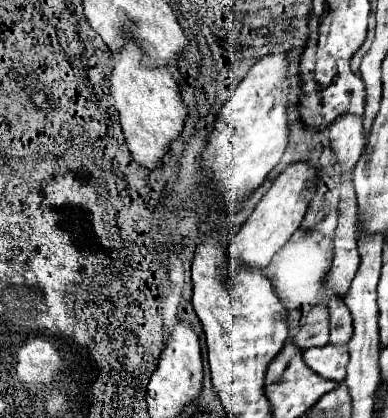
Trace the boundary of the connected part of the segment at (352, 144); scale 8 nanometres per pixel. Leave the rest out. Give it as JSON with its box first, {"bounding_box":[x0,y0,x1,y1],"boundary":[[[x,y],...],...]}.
{"bounding_box":[329,116,365,174],"boundary":[[[341,116],[329,128],[329,142],[335,160],[341,164],[343,174],[351,174],[365,148],[365,132],[359,116]]]}

